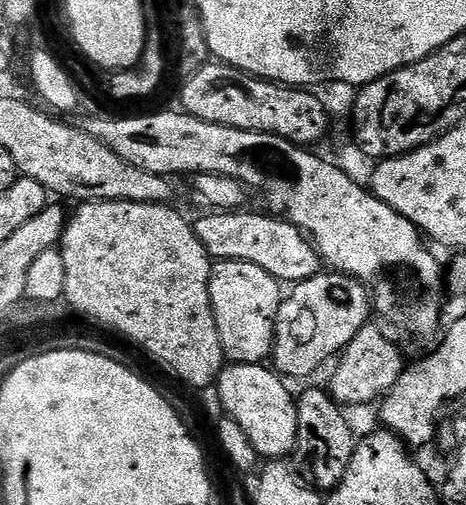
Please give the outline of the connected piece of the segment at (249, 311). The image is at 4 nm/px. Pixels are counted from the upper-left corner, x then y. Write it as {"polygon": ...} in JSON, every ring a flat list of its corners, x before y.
{"polygon":[[216,261,213,264,208,290,222,351,229,362,237,365,259,365,271,358,282,300,280,289,281,282,262,271,262,267,254,267,254,263]]}

